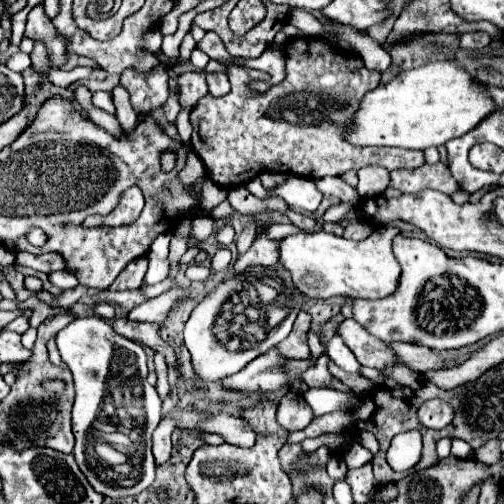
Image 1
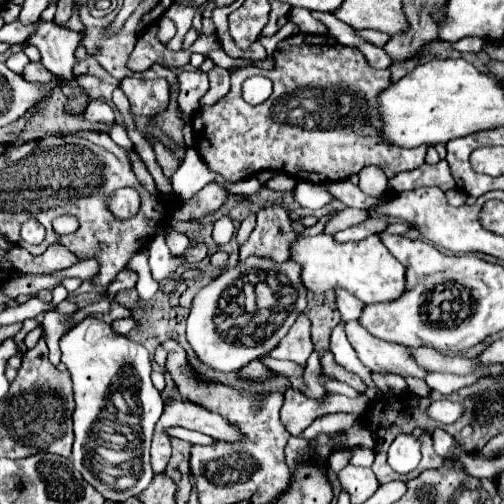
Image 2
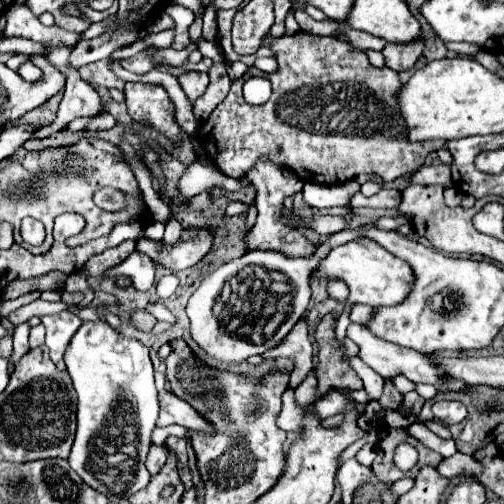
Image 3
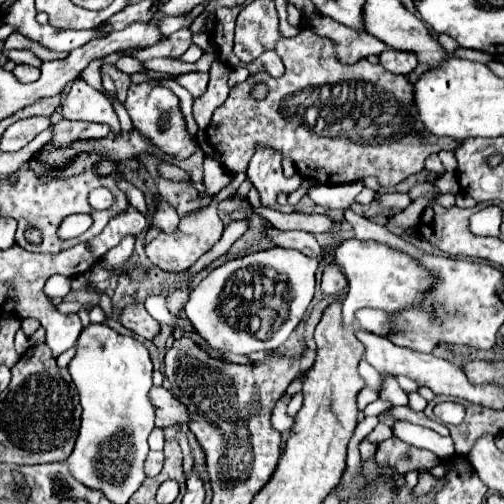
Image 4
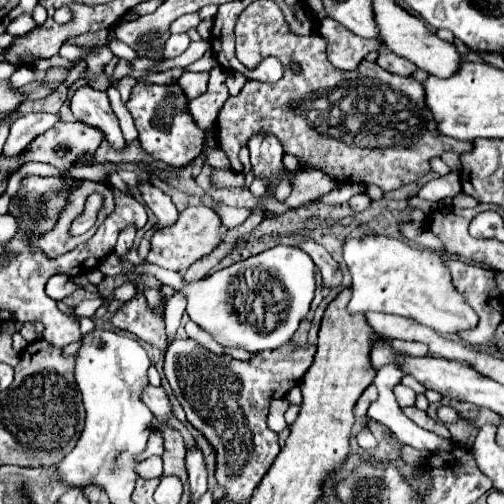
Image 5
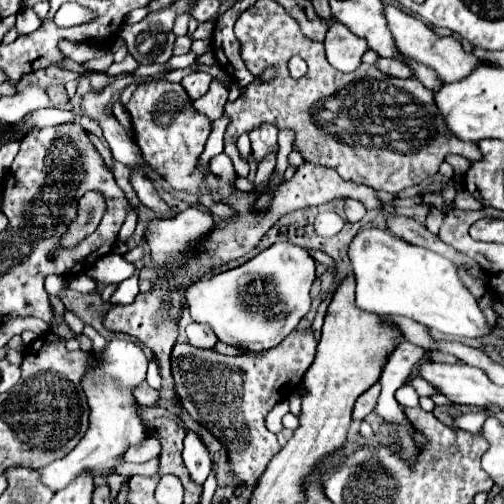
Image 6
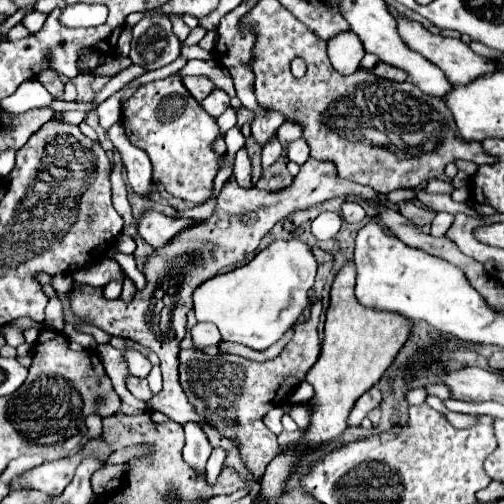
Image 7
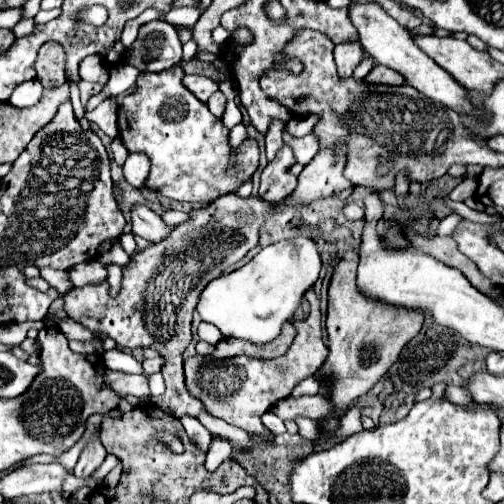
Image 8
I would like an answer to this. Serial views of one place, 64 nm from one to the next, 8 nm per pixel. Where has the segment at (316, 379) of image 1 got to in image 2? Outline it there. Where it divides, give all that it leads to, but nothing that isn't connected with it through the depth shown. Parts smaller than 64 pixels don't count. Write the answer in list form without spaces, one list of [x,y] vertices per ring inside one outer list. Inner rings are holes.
[[[322,378],[322,386],[326,388],[326,392],[346,394],[346,396],[350,396],[350,398],[356,398],[356,396],[358,396],[358,392],[356,392],[354,388],[350,388],[348,384],[344,384],[344,382],[336,382],[336,380],[326,380],[326,378]]]

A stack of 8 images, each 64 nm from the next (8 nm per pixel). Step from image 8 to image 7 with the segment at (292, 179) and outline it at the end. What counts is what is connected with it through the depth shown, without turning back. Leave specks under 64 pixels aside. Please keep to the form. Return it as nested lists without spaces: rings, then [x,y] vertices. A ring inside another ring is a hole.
[[[280,156],[272,166],[268,166],[262,172],[262,178],[258,180],[256,188],[268,190],[268,192],[278,192],[278,190],[288,188],[288,184],[292,184],[292,176],[288,174],[286,164],[288,164],[288,158]]]

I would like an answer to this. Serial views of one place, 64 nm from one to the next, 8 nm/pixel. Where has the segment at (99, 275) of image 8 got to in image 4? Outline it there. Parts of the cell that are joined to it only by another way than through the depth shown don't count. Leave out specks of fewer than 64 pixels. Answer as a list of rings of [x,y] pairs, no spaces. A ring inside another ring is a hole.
[[[270,248],[262,252],[248,254],[244,258],[236,258],[226,262],[220,268],[214,268],[196,288],[190,292],[190,300],[186,304],[186,316],[194,324],[198,336],[206,342],[212,352],[228,352],[228,354],[250,354],[256,350],[276,350],[282,346],[298,322],[304,318],[306,308],[314,296],[314,274],[320,266],[320,260],[312,260],[296,250],[288,248]]]

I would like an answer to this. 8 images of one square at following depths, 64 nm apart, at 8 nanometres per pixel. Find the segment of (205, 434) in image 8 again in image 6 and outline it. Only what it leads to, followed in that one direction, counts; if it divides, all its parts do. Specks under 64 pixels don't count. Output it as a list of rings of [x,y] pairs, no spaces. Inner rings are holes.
[[[194,430],[186,432],[182,458],[184,458],[184,464],[186,464],[192,480],[196,480],[198,484],[204,484],[206,476],[210,474],[212,460],[210,460],[210,454],[208,454],[208,448],[200,440],[198,432],[194,432]]]

